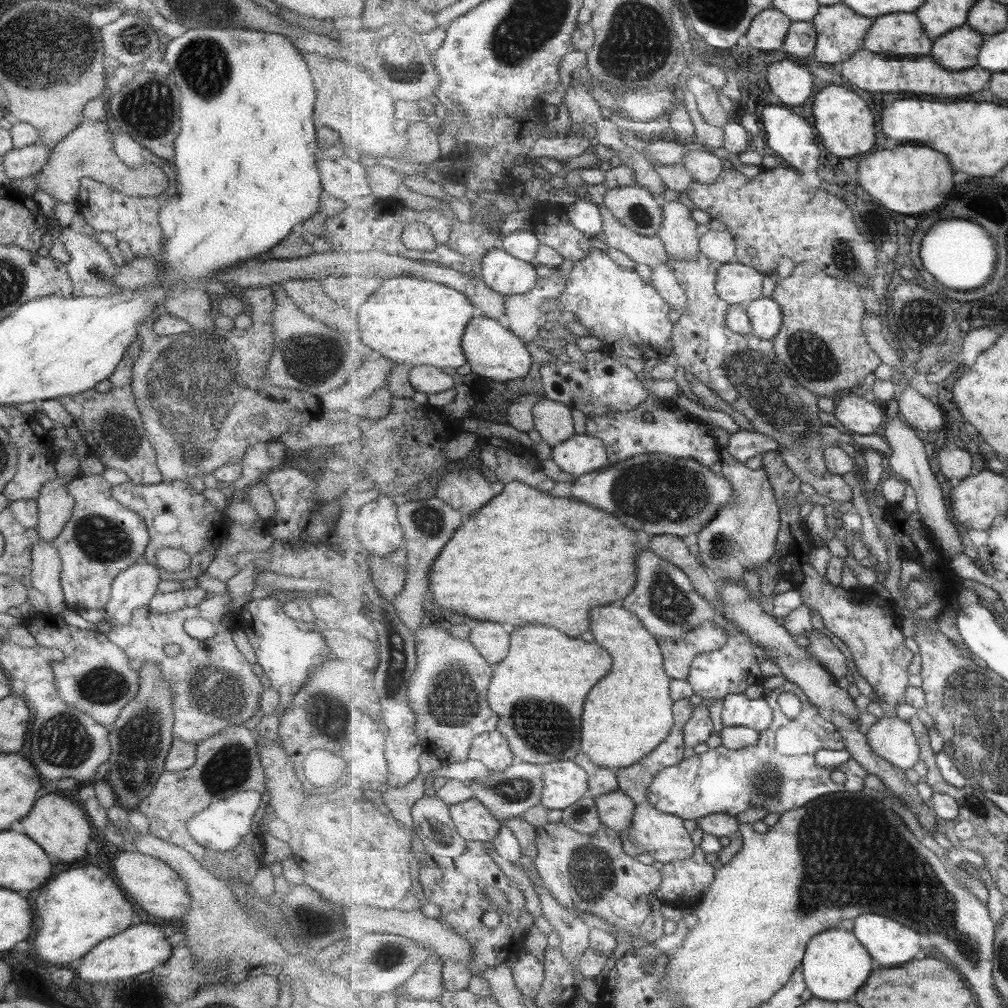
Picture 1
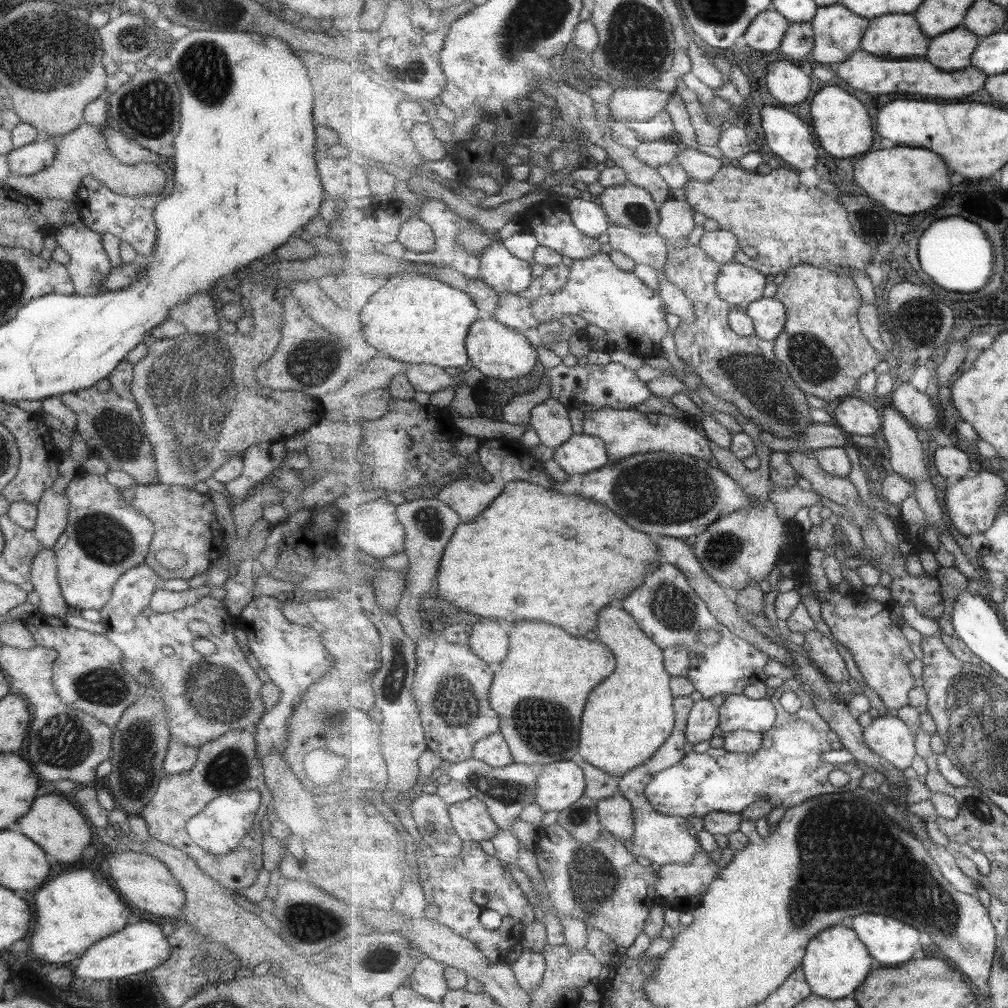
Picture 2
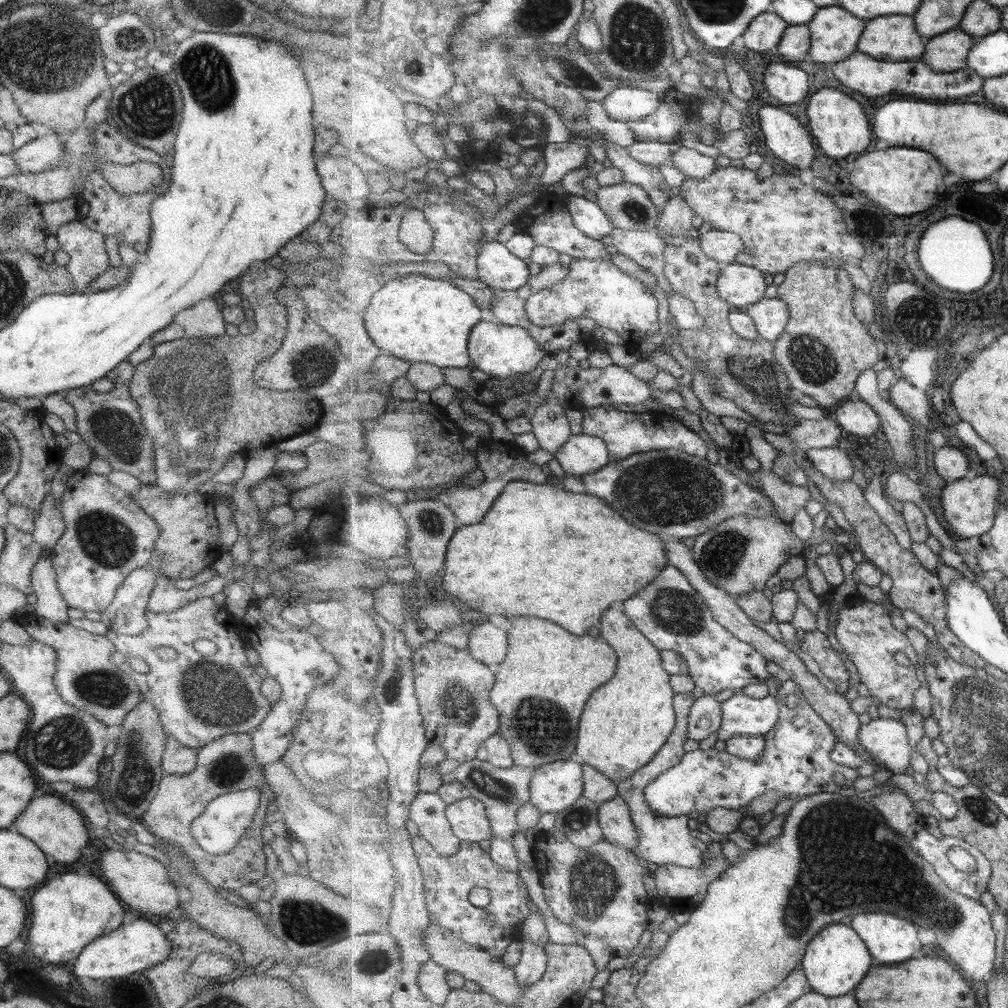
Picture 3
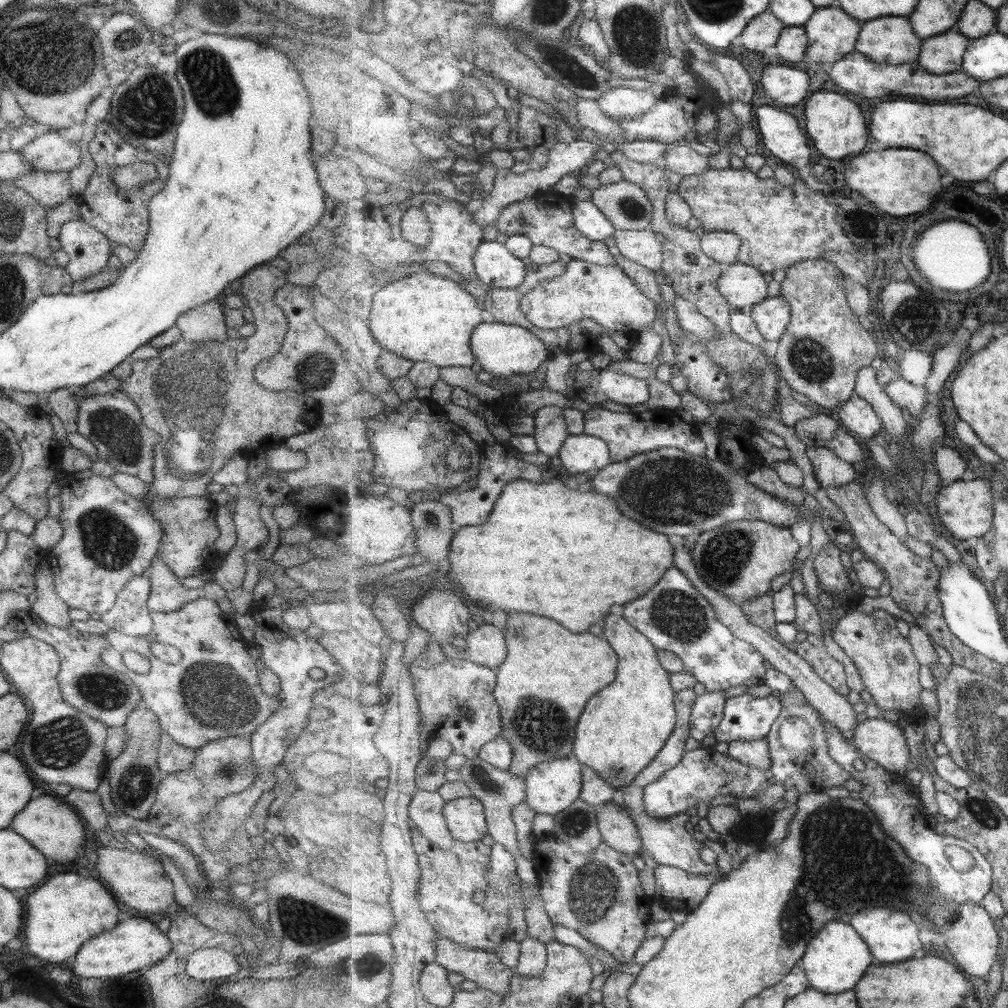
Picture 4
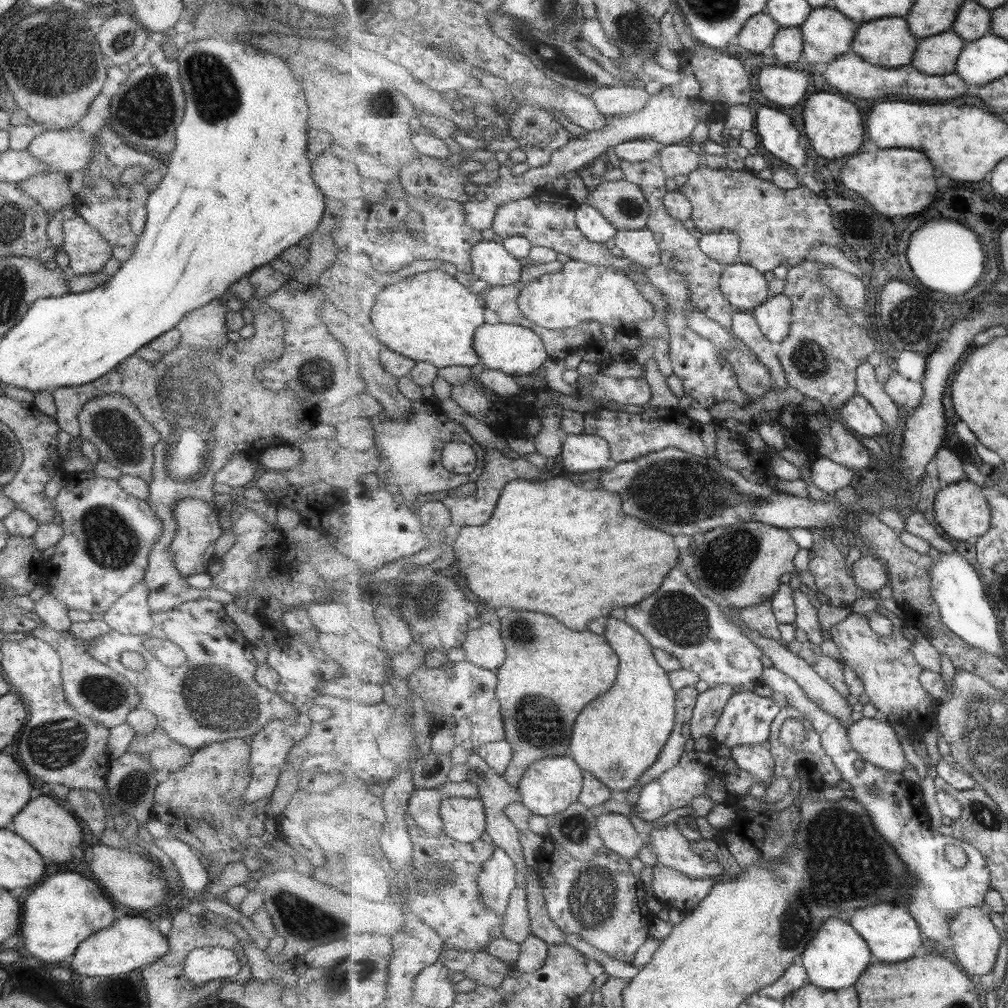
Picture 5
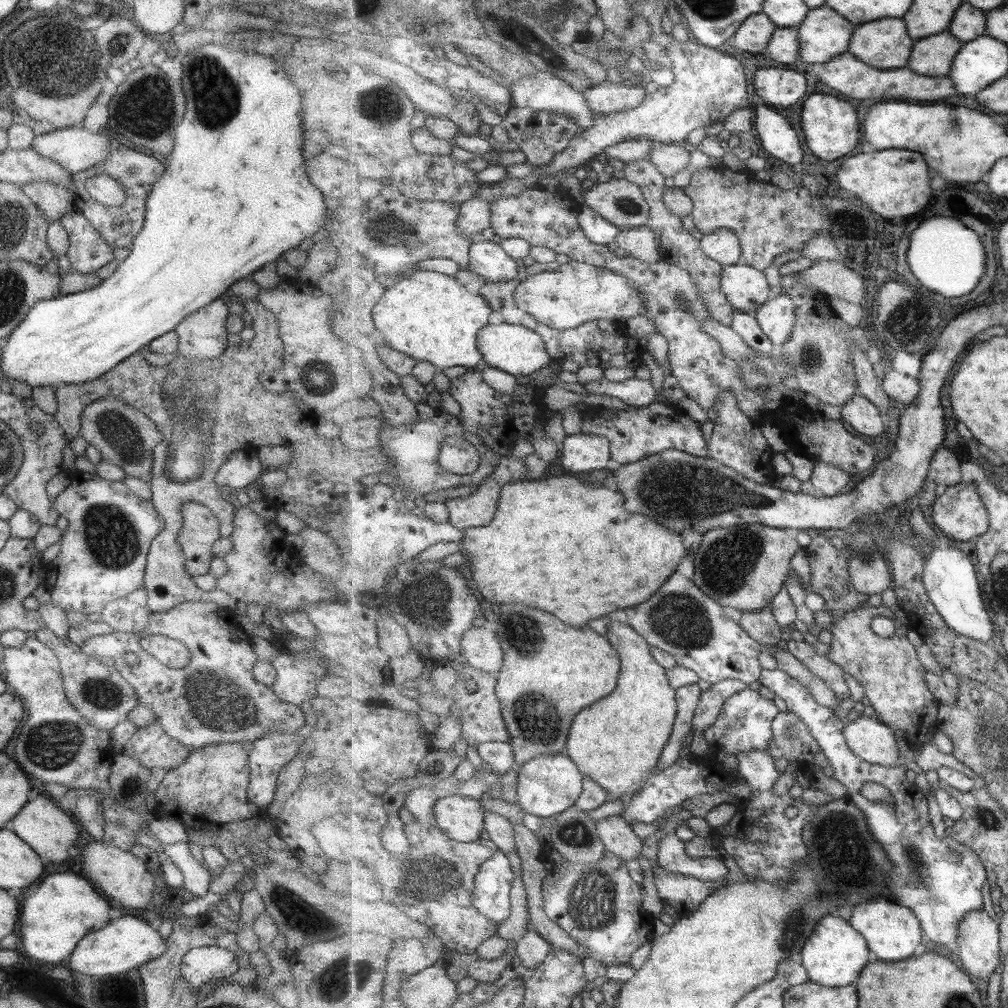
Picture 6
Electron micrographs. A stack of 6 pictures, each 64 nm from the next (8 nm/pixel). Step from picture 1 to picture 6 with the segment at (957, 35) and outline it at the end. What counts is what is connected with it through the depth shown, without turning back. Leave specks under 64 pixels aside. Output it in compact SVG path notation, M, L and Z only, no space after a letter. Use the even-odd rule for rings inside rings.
M949 30L919 40L915 44L909 68L915 68L915 72L923 72L923 76L947 76L952 71L954 60L963 45L962 40L953 36Z

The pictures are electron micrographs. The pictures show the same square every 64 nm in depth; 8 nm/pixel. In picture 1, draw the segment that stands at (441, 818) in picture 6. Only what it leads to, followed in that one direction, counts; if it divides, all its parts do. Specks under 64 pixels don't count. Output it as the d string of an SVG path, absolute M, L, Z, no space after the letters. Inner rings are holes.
M475 797L451 805L450 811L459 834L467 841L492 843L502 830L501 821Z

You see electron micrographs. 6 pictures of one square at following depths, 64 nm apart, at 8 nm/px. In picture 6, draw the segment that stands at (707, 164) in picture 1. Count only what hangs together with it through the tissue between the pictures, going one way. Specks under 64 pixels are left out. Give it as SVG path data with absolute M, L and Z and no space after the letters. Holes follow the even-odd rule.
M682 144L656 145L649 156L659 172L665 177L673 177L681 170L689 169L692 152L685 150Z

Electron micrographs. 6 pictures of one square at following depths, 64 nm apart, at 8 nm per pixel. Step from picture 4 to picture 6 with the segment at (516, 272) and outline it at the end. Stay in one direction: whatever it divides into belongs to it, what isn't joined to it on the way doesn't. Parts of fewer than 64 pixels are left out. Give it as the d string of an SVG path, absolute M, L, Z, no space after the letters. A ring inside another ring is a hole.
M478 238L471 246L469 258L469 270L484 277L487 282L511 282L513 278L519 276L519 262L511 258L511 256L505 252L505 249L495 242Z

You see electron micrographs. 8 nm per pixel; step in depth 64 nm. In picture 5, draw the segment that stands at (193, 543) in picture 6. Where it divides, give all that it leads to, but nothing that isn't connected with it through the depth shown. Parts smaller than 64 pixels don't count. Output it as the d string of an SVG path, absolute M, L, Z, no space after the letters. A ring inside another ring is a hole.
M185 497L183 500L175 501L172 506L172 517L176 529L168 544L168 551L179 575L186 578L199 572L205 573L207 570L214 555L214 542L222 533L218 525L218 513L207 501L199 500L197 497Z

